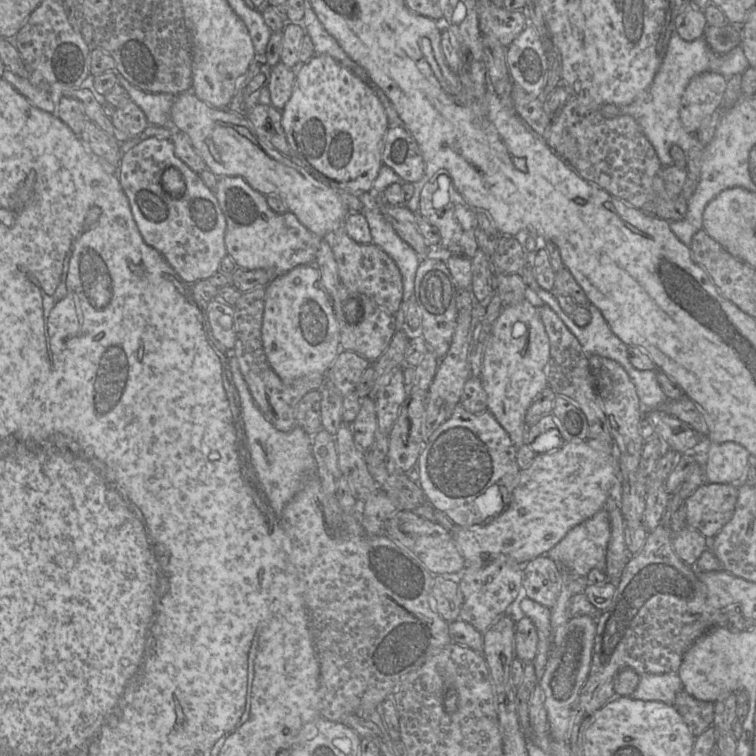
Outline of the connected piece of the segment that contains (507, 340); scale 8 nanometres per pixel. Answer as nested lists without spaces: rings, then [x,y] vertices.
[[[528,297],[518,304],[504,306],[493,323],[482,362],[481,381],[487,395],[487,410],[506,430],[516,449],[525,444],[528,427],[525,415],[535,397],[548,386],[547,366],[550,342],[537,308],[537,301]]]

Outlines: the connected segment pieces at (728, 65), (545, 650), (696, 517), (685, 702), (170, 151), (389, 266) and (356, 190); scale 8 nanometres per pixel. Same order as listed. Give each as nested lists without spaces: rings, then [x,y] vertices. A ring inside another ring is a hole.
[[[674,29],[667,52],[647,90],[629,105],[619,107],[614,104],[604,104],[600,107],[600,112],[605,118],[614,118],[620,115],[633,117],[653,146],[662,166],[675,166],[670,155],[670,148],[673,145],[679,146],[685,152],[687,159],[687,152],[697,142],[695,134],[686,132],[680,120],[681,98],[690,80],[702,72],[717,73],[729,79],[734,75],[743,74],[749,66],[740,46],[726,54],[718,54],[710,48],[704,36],[687,42]]]
[[[523,597],[520,601],[520,609],[526,617],[533,621],[537,630],[538,646],[533,664],[537,684],[539,684],[544,674],[548,655],[552,647],[552,637],[554,632],[551,628],[550,609],[527,597]]]
[[[705,483],[686,500],[687,525],[712,539],[733,516],[738,484]]]
[[[686,690],[677,693],[674,705],[695,737],[713,726],[714,703],[699,700]]]
[[[150,137],[133,146],[123,153],[117,175],[144,242],[165,260],[183,283],[192,285],[198,281],[207,280],[218,272],[222,259],[227,255],[224,242],[226,218],[215,194],[196,172],[176,157],[174,145],[170,139]],[[169,167],[178,169],[186,183],[186,191],[179,198],[172,197],[162,186],[162,175]]]
[[[344,228],[326,236],[338,265],[341,283],[349,290],[367,295],[388,314],[394,315],[403,299],[403,280],[393,259],[375,244],[357,243],[351,239]]]
[[[314,55],[305,64],[300,64],[295,70],[295,83],[292,95],[285,105],[282,113],[282,127],[285,132],[287,141],[291,148],[291,156],[299,159],[300,165],[309,173],[317,177],[319,180],[337,189],[340,192],[348,192],[354,195],[370,191],[375,179],[378,176],[382,163],[382,153],[384,149],[386,134],[389,127],[385,109],[380,102],[376,93],[360,78],[353,74],[348,68],[328,55]]]

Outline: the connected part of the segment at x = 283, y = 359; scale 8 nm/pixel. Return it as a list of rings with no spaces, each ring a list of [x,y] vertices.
[[[314,264],[299,265],[276,276],[266,285],[261,336],[269,365],[284,382],[311,373],[327,373],[341,351],[339,326],[331,298],[323,289],[319,270]]]

